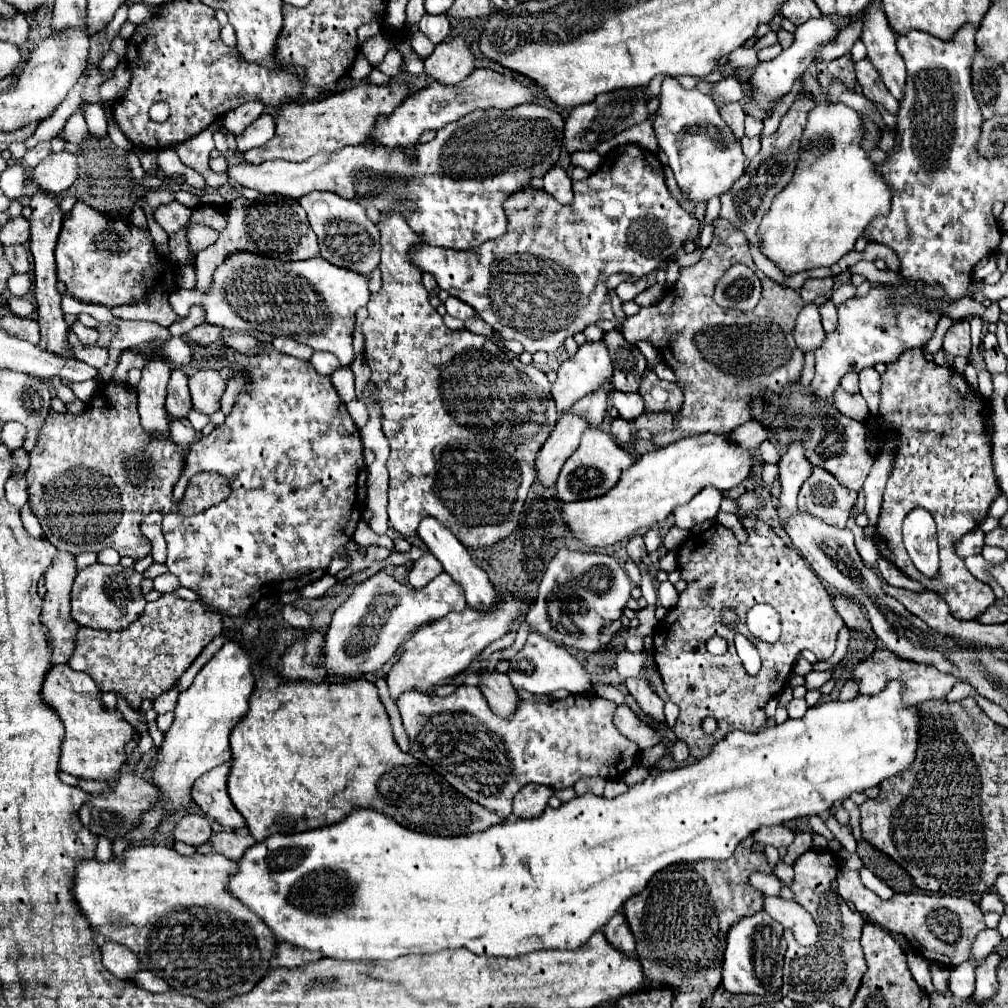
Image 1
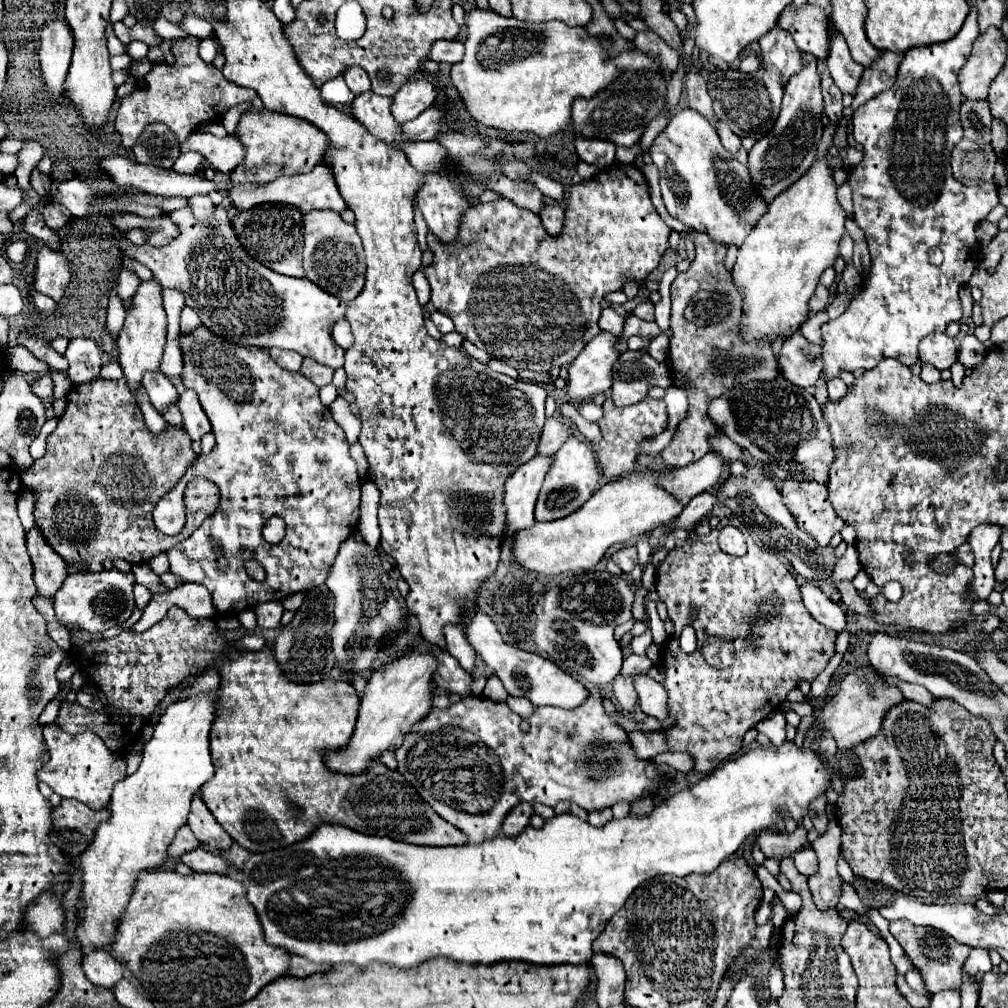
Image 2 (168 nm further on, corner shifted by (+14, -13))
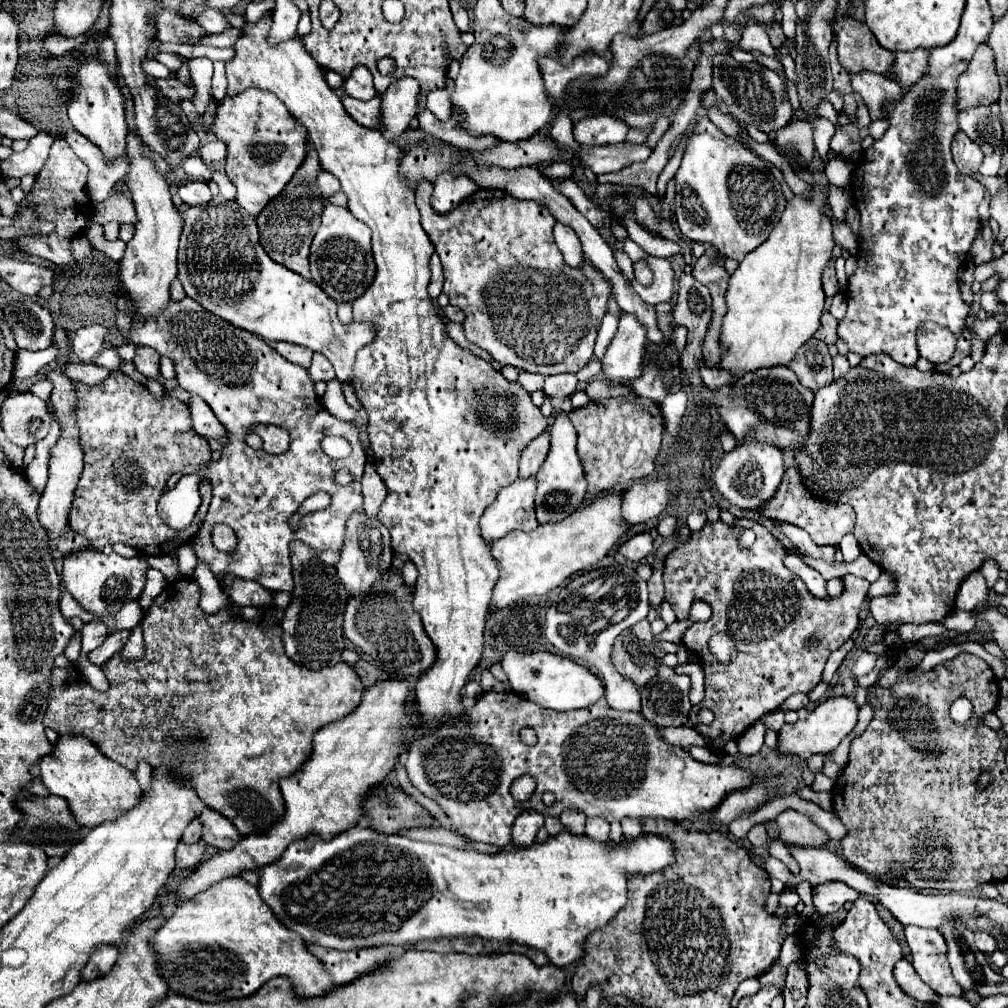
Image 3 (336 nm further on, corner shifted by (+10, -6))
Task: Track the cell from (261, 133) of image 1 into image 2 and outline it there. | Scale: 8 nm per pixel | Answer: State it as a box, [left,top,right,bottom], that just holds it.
[186,133,244,175]

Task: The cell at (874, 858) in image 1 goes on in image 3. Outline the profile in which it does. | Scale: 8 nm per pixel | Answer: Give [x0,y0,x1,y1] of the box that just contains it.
[874,902,910,960]

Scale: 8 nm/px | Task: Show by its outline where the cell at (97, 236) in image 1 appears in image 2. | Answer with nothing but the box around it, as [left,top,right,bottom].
[32,245,68,303]

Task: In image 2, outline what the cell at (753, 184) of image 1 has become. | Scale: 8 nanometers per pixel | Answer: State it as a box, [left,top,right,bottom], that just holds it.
[748,53,824,203]

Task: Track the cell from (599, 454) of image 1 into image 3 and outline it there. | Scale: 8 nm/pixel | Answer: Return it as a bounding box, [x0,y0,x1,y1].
[536,412,588,524]

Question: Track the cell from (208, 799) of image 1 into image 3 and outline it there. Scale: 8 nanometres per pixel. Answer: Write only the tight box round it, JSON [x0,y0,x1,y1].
[200,808,240,850]

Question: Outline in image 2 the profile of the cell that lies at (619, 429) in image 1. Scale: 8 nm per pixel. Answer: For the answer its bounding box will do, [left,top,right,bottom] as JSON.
[592,398,668,481]

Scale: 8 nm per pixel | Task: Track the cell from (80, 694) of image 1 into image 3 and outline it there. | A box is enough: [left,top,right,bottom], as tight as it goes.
[40,734,142,828]

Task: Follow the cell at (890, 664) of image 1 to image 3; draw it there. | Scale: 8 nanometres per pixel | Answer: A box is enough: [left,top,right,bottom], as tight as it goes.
[778,696,860,758]

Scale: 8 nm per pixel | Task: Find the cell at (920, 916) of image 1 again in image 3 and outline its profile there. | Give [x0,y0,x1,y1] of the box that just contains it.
[904,926,962,996]

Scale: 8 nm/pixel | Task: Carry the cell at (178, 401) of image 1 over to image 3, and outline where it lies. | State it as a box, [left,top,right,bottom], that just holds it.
[134,346,160,380]

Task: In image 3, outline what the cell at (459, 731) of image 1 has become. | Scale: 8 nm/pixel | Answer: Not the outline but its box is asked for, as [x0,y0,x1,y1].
[406,692,754,846]

